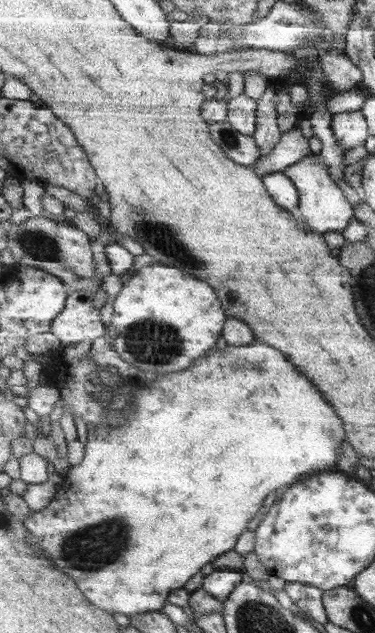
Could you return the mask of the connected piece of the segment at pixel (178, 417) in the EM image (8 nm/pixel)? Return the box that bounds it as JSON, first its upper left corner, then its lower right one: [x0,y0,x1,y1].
[23,339,348,617]

